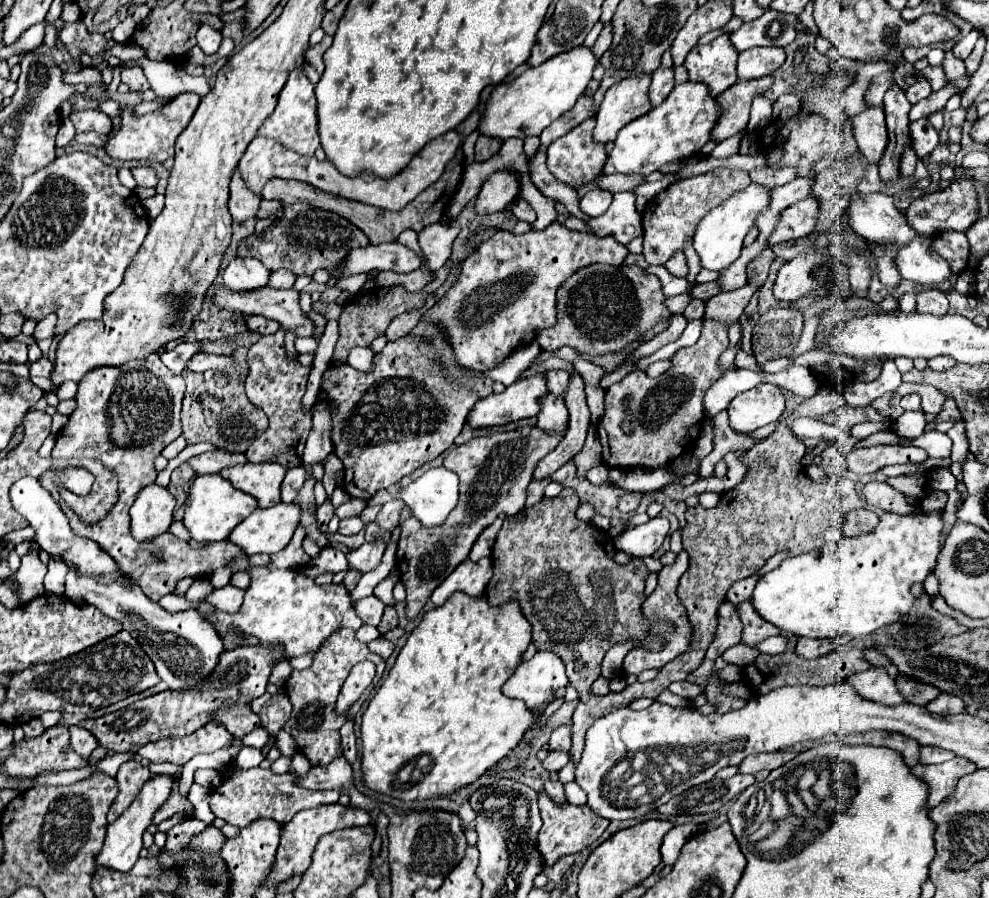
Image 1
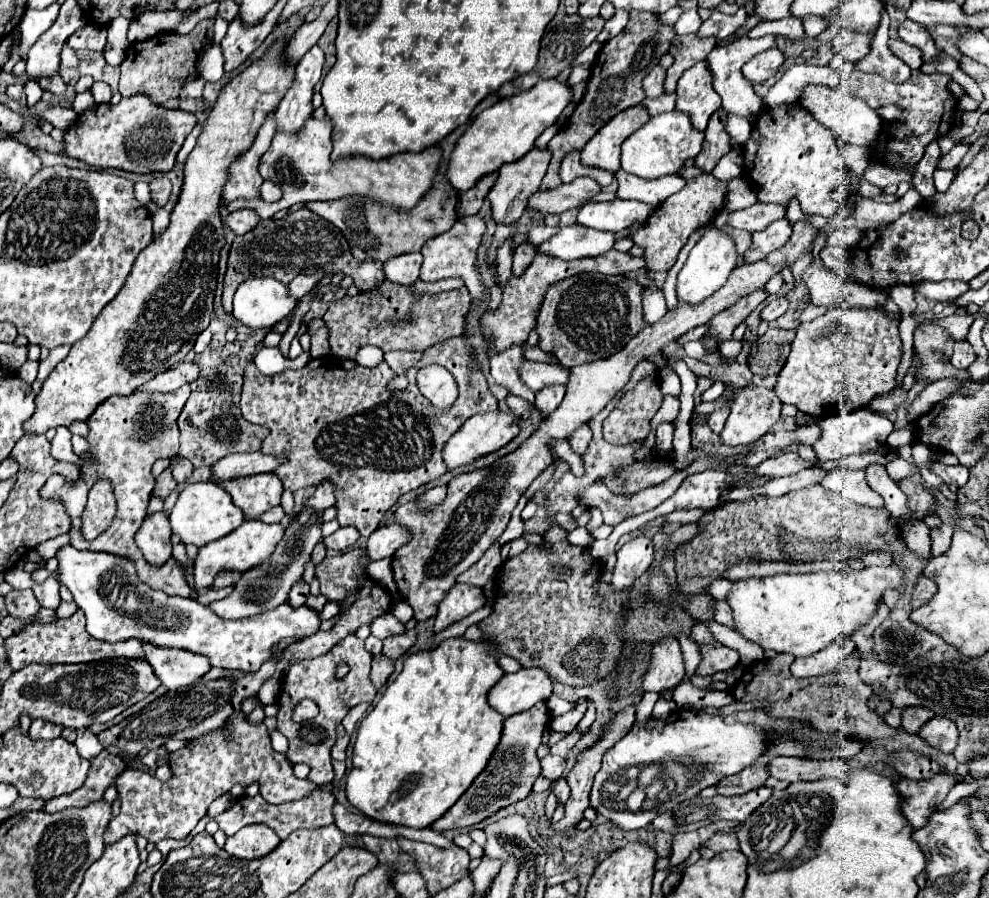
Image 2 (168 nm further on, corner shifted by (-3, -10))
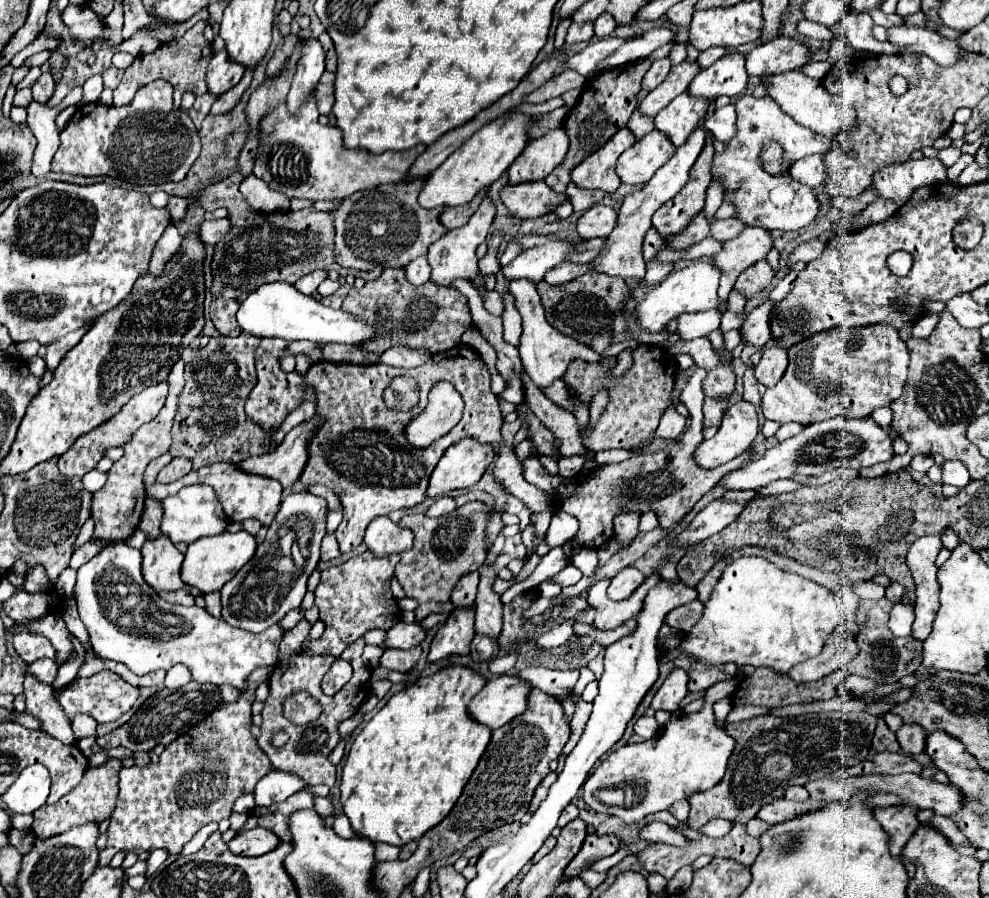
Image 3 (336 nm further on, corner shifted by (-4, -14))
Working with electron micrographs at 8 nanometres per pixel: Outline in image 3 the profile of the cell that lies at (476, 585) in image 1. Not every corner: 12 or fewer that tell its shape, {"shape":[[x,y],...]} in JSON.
{"shape":[[456,608],[436,632],[428,662],[466,656],[474,612]]}

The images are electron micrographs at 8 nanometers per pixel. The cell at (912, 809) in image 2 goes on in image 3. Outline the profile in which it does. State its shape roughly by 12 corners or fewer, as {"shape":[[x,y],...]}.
{"shape":[[916,806],[874,810],[890,836],[890,854],[900,856],[920,826]]}

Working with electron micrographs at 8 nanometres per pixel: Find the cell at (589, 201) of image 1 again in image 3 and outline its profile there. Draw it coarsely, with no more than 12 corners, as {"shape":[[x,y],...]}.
{"shape":[[596,204],[582,214],[576,230],[586,240],[606,238],[618,214]]}

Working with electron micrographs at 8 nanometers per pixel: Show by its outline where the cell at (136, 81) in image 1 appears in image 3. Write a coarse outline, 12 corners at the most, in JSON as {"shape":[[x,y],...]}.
{"shape":[[198,22],[182,38],[138,56],[114,90],[114,106],[166,80],[174,106],[206,92],[212,44]]}

